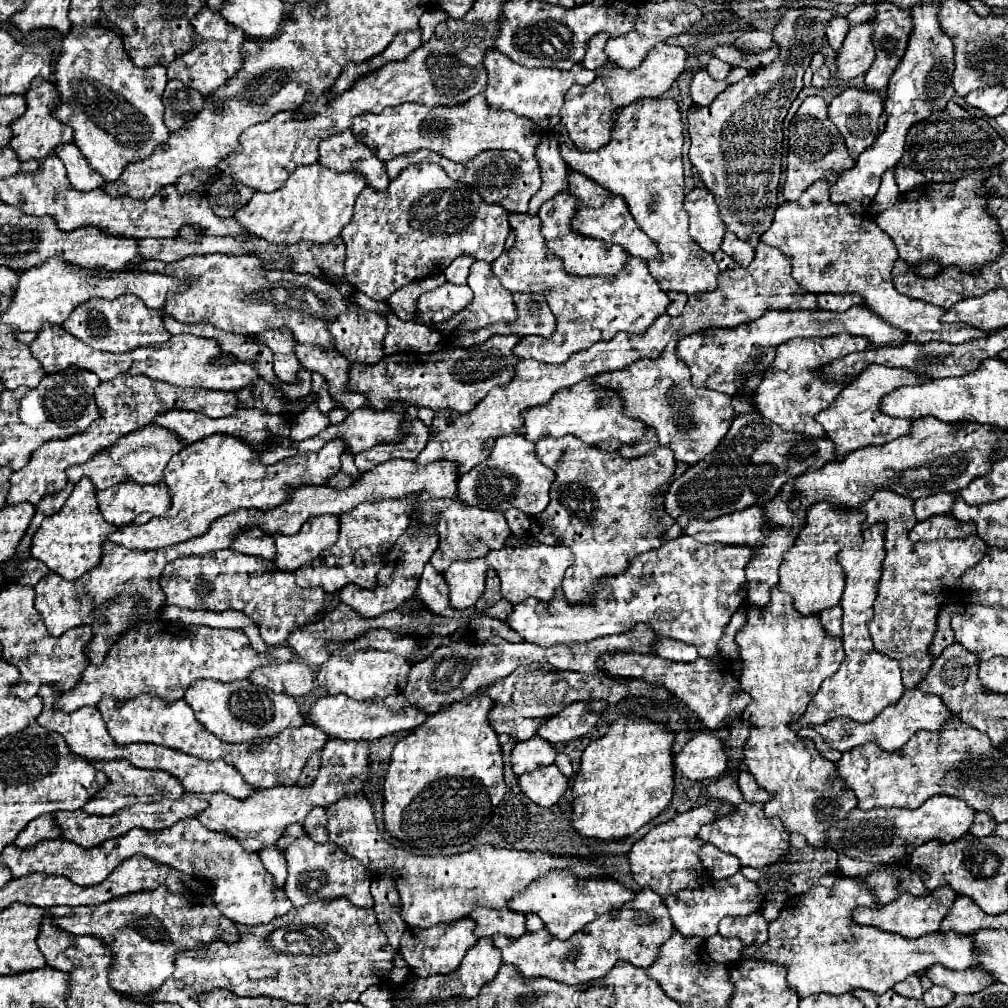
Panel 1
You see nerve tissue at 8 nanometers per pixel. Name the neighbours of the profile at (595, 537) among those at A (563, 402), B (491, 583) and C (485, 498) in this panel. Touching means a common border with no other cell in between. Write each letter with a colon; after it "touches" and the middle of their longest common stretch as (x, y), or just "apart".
A: touches (564, 436)
B: apart
C: touches (551, 483)

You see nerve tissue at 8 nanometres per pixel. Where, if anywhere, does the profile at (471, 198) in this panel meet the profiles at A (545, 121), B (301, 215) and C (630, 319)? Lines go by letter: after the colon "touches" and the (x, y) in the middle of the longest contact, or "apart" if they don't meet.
A: apart
B: touches (352, 212)
C: touches (508, 221)

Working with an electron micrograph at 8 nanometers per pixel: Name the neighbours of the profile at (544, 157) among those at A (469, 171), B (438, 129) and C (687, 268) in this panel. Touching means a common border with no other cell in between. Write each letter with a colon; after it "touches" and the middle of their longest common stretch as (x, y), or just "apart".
A: touches (539, 187)
B: touches (538, 144)
C: touches (559, 150)

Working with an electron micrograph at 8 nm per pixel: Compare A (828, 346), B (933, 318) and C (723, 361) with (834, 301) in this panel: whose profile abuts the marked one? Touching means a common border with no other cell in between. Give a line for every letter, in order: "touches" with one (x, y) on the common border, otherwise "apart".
A: apart
B: touches (843, 294)
C: touches (838, 311)

